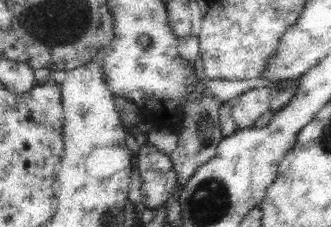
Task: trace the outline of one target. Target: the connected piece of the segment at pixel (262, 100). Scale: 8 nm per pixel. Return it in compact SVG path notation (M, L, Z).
M252 88L240 94L232 105L232 118L238 129L246 129L254 126L254 122L264 114L271 111L270 100L272 89Z

